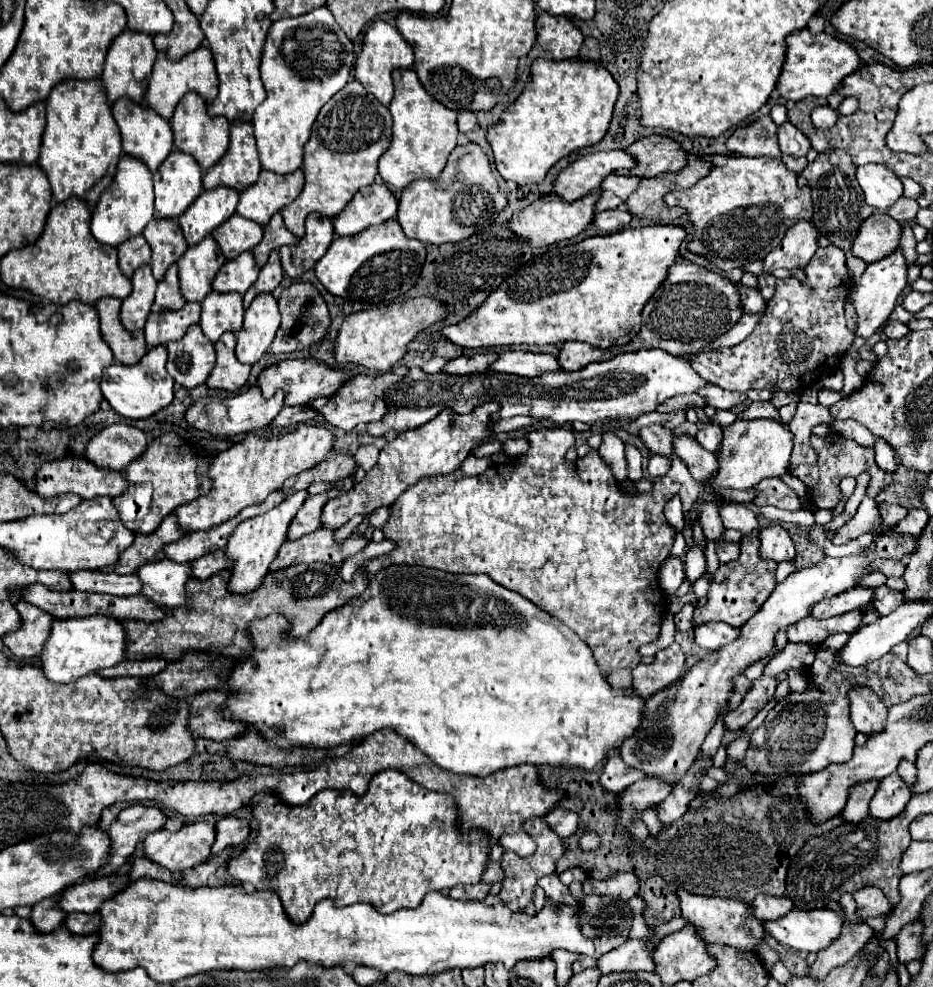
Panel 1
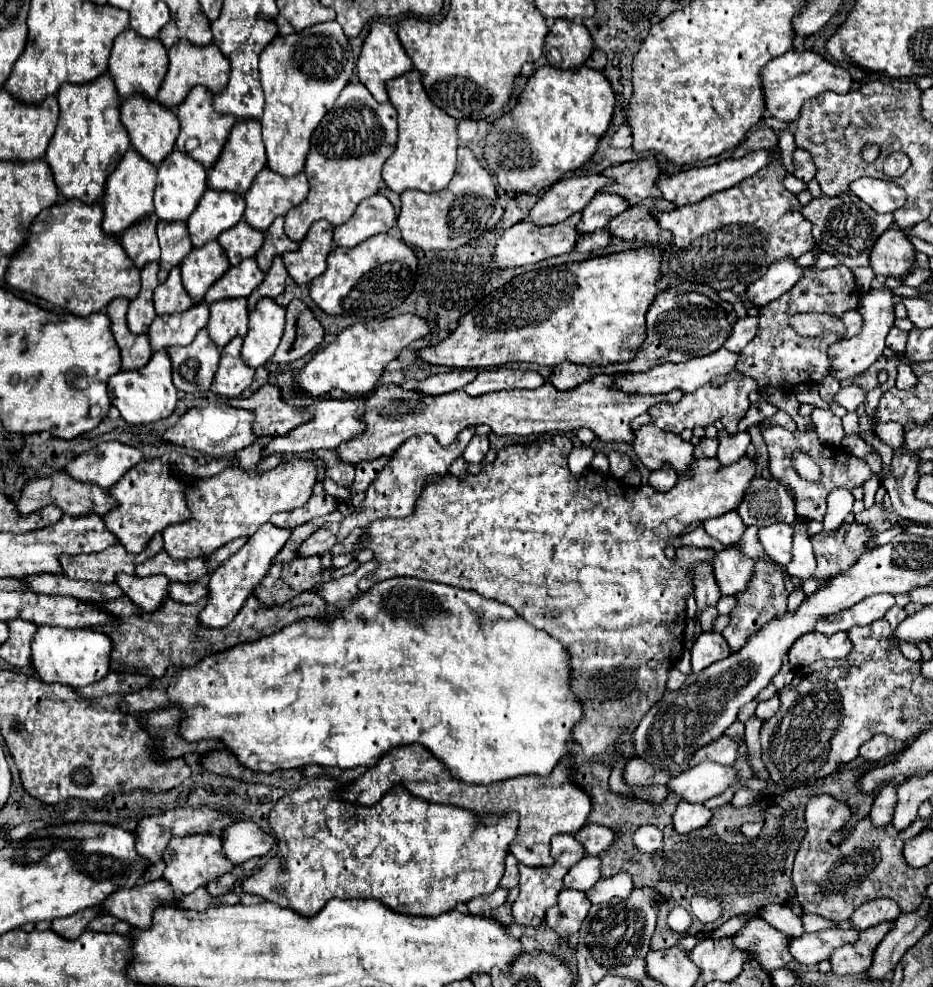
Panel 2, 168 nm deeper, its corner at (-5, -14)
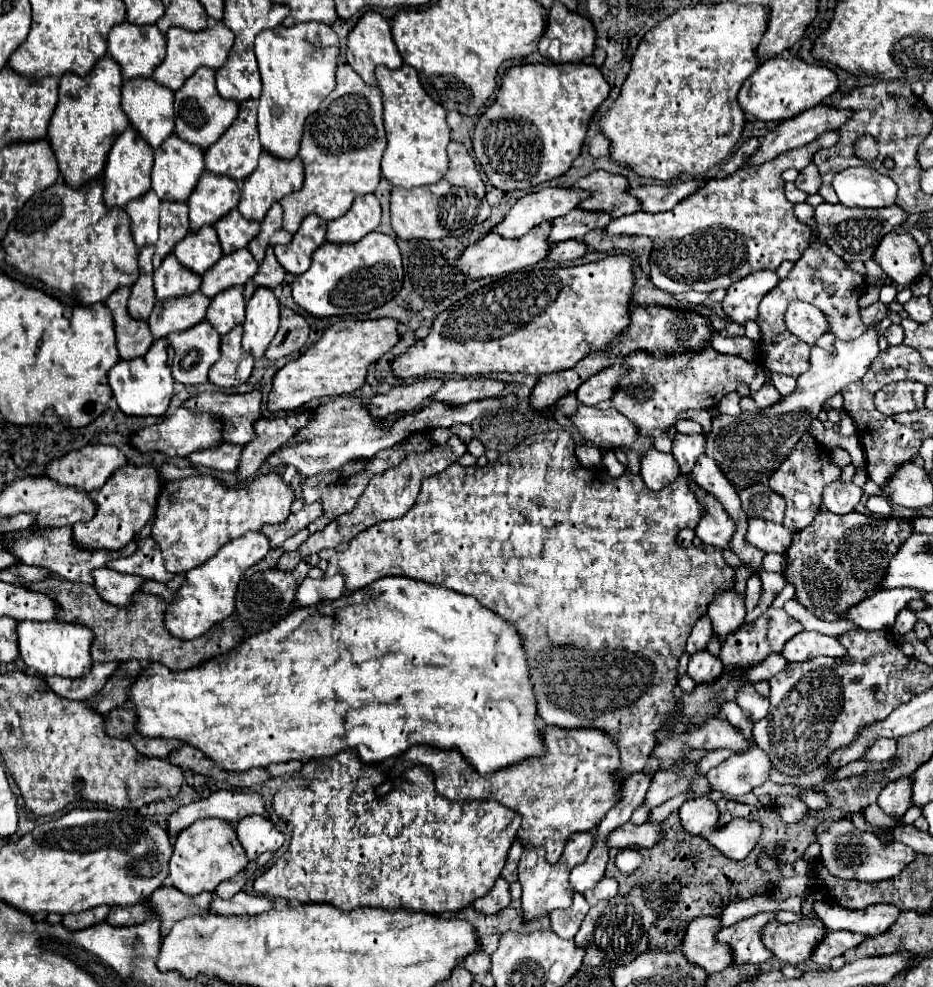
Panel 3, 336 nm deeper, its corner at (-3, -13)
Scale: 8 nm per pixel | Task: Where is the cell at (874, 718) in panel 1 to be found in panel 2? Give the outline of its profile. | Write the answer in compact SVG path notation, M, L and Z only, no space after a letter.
M874 735L868 743L864 743L864 745L860 747L858 757L862 757L864 761L878 763L878 761L882 761L884 757L892 755L894 751L896 751L896 741L894 741L894 739L888 739L888 735Z

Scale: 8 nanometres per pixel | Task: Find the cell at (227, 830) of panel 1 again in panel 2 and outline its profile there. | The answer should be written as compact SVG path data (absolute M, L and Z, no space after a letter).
M240 821L222 831L222 841L228 859L234 863L244 863L252 857L266 855L276 839L270 833L264 833L256 823Z

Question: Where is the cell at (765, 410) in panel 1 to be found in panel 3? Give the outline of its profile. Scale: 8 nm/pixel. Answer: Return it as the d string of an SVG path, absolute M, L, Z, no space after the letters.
M804 434L804 438L798 440L798 446L790 450L790 458L786 458L786 462L782 462L776 474L770 476L770 488L786 498L784 526L788 526L794 532L810 526L810 522L814 522L814 514L818 514L818 508L822 504L822 490L830 482L840 480L840 474L842 468L832 462L830 450L818 444L810 434Z

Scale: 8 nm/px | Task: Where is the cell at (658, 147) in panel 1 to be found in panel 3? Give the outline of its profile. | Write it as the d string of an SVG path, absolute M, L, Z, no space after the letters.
M596 170L584 178L580 178L574 188L590 190L590 198L586 198L580 208L584 210L604 210L610 212L612 218L632 214L642 210L634 198L628 194L628 178L622 174L610 174L604 170Z

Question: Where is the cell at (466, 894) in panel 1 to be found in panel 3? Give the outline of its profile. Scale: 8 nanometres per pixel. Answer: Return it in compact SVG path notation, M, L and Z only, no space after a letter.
M498 878L494 888L486 896L478 898L472 906L474 906L474 910L478 910L482 914L496 914L496 912L504 910L508 904L510 904L510 884L504 878Z

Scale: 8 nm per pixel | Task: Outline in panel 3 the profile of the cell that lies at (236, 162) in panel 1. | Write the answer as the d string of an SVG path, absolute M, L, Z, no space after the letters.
M246 100L240 104L240 112L236 122L220 136L220 140L216 144L212 144L206 152L204 152L204 162L206 162L206 170L220 174L220 176L228 176L236 182L242 182L244 178L248 178L248 174L254 172L256 162L262 154L262 146L258 140L258 124L256 124L256 108L258 102L254 100Z

